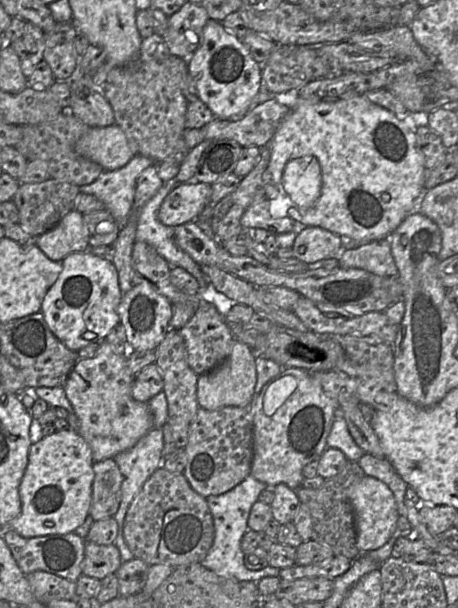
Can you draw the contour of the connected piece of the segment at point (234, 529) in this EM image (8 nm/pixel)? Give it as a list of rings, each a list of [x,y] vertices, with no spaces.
[[[248,475],[241,483],[226,493],[206,497],[208,507],[213,517],[215,535],[210,550],[206,557],[201,561],[201,564],[205,568],[226,578],[234,578],[238,581],[251,581],[254,583],[257,583],[263,577],[279,576],[280,569],[270,565],[257,571],[247,569],[244,565],[245,554],[241,549],[241,539],[244,533],[249,530],[247,520],[251,507],[258,501],[259,494],[266,488],[266,484],[256,480],[251,475]]]

